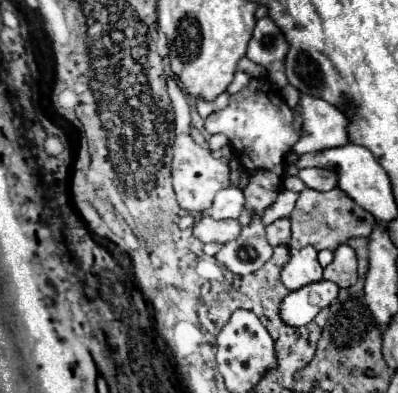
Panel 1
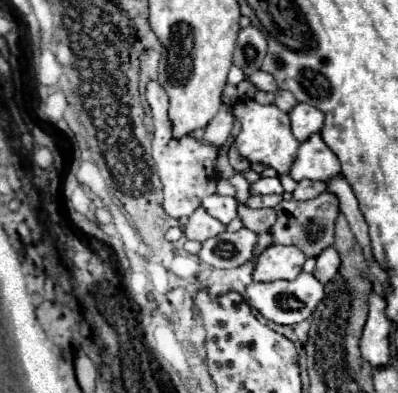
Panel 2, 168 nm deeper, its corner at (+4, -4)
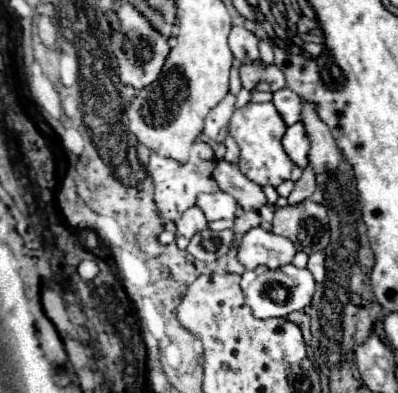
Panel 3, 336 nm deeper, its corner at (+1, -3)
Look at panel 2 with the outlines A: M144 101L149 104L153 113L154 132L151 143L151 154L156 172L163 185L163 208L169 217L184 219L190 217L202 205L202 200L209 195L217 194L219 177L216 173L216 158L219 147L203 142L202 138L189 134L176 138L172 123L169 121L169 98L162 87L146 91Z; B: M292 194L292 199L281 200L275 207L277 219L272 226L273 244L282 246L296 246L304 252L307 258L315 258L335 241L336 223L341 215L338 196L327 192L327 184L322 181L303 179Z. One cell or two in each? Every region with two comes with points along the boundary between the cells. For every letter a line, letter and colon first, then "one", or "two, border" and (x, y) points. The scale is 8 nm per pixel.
A: one
B: two, border (326, 192), (306, 200), (292, 198)

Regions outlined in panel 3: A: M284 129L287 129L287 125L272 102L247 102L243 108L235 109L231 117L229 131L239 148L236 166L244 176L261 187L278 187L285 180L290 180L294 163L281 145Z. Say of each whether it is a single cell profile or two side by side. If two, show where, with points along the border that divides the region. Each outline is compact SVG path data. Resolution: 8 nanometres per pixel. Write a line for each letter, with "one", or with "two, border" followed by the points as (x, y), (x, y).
A: one

